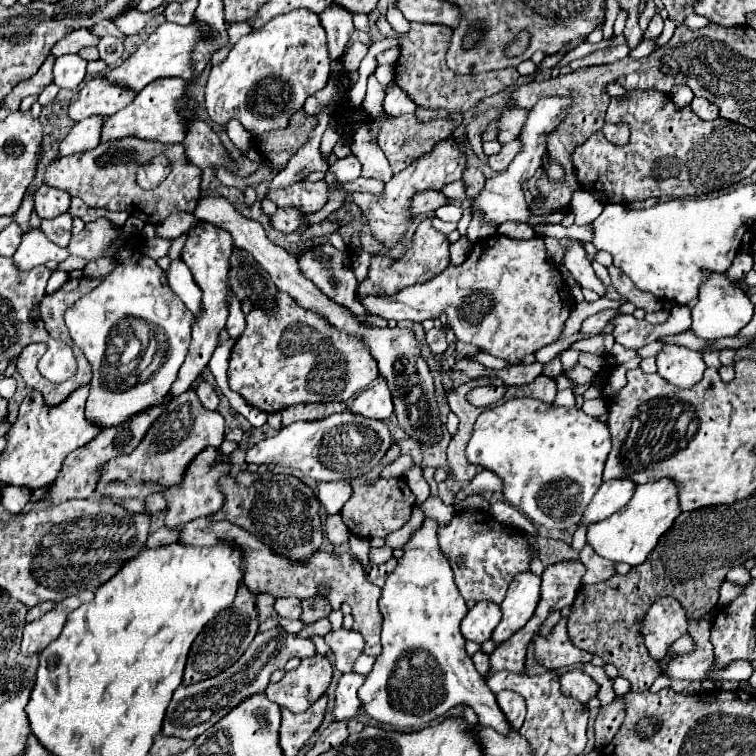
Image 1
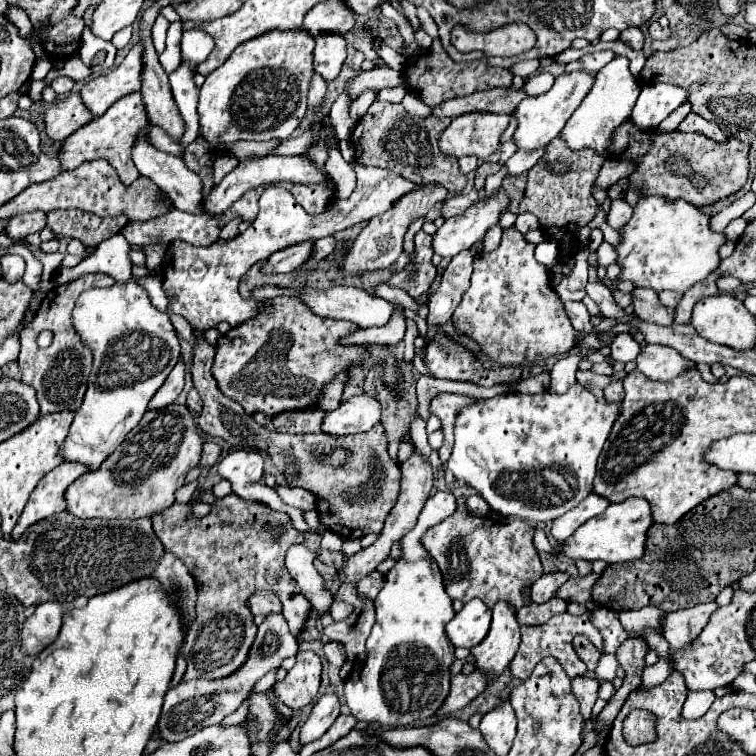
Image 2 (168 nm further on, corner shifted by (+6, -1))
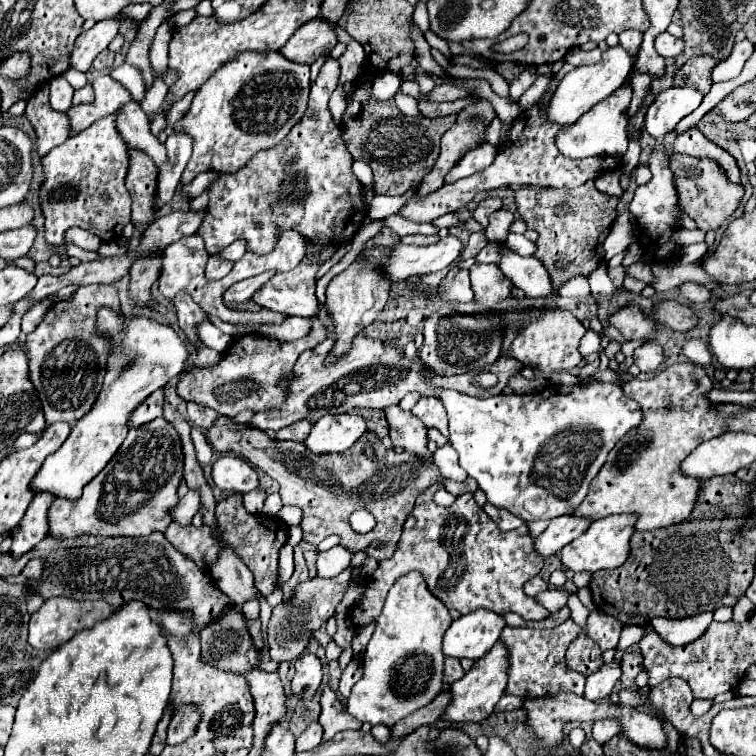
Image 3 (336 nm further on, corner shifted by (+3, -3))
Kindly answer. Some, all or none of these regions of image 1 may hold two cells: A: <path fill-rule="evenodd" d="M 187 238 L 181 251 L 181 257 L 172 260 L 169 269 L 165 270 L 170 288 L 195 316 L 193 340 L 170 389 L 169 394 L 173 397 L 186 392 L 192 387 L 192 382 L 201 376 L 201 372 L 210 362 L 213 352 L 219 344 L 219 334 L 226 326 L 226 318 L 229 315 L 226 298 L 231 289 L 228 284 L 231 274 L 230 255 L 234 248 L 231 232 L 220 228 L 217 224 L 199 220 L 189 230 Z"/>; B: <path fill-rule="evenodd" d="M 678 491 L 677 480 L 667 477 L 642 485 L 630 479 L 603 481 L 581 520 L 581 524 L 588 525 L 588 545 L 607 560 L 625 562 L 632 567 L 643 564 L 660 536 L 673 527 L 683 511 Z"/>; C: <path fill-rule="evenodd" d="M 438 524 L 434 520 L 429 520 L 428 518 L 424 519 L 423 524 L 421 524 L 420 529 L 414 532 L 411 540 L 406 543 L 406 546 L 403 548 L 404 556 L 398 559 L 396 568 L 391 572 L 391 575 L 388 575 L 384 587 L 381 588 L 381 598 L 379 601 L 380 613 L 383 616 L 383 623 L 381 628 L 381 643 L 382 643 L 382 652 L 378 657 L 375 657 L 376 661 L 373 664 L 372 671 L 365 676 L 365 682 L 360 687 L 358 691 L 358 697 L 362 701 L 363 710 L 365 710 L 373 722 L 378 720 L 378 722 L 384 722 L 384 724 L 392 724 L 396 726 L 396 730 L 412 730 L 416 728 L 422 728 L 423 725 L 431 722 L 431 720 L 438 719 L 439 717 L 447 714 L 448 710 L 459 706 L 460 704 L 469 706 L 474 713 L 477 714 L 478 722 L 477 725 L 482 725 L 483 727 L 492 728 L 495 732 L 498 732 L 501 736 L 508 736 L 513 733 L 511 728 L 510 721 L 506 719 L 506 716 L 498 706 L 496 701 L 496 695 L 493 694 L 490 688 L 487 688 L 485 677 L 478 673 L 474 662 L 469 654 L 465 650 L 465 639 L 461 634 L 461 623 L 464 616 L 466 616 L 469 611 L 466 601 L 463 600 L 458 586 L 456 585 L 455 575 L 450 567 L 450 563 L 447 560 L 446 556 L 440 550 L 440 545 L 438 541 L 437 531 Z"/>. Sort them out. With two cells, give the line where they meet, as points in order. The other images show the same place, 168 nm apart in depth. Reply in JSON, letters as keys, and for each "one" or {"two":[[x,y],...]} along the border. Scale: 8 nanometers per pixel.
{"A":{"two":[[181,257],[190,270],[193,280],[202,292],[201,312],[195,317]]},"B":{"two":[[638,484],[629,500],[622,507],[600,521],[594,521],[588,525]]},"C":"one"}

